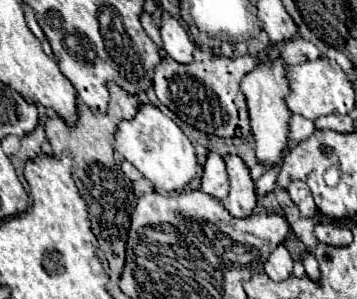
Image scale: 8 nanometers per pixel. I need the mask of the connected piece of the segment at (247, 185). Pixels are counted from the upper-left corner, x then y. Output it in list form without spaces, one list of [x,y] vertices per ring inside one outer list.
[[[228,155],[224,157],[224,161],[230,179],[230,193],[222,201],[222,205],[234,217],[248,217],[256,207],[256,191],[250,169],[238,155]]]

